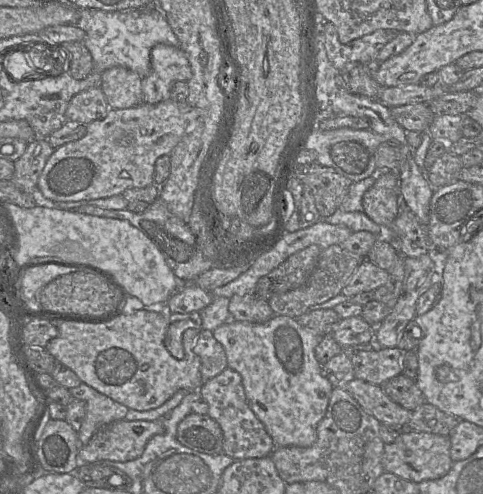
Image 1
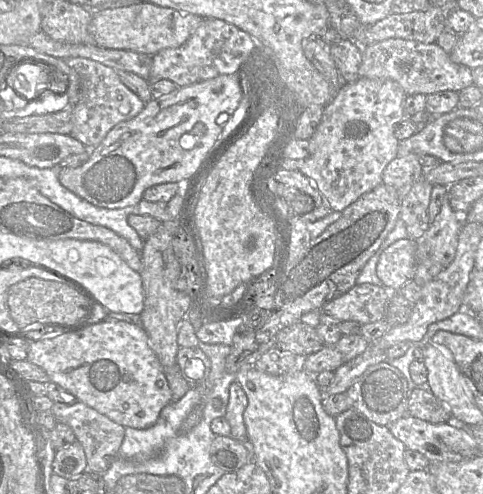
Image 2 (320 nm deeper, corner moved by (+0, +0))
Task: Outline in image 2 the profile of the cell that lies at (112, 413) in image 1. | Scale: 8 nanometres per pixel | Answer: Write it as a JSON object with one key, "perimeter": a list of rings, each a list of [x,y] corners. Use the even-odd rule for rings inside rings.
{"perimeter":[[[81,401],[74,404],[54,402],[50,411],[57,422],[66,424],[73,430],[76,439],[83,446],[87,459],[87,470],[101,475],[104,474],[110,462],[118,456],[118,450],[124,438],[125,427]]]}

